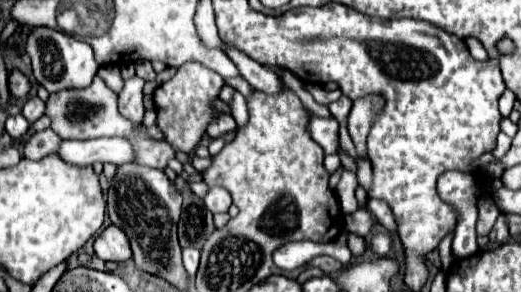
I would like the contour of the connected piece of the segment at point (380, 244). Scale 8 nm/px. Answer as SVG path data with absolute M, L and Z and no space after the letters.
M379 232L379 234L375 234L373 238L371 238L371 250L375 252L375 254L379 254L379 256L385 256L385 254L389 254L391 252L391 236L387 234L387 232Z

